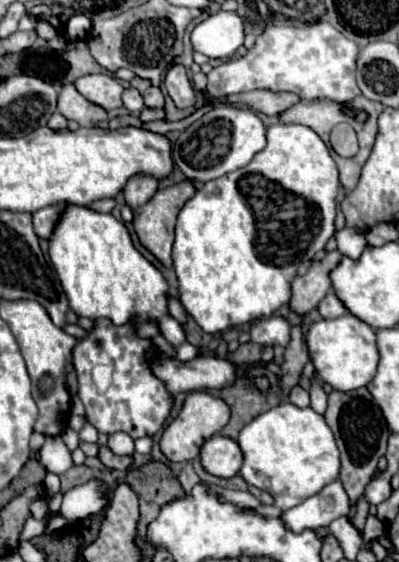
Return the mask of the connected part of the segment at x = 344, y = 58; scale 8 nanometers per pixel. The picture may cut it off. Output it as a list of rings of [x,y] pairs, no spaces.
[[[327,19],[318,22],[294,22],[294,24],[270,24],[258,38],[256,46],[246,52],[246,56],[238,60],[228,60],[208,74],[208,94],[212,98],[242,94],[248,90],[272,90],[272,92],[294,92],[306,100],[334,100],[334,102],[350,102],[360,94],[354,70],[356,70],[358,46],[344,38]]]

